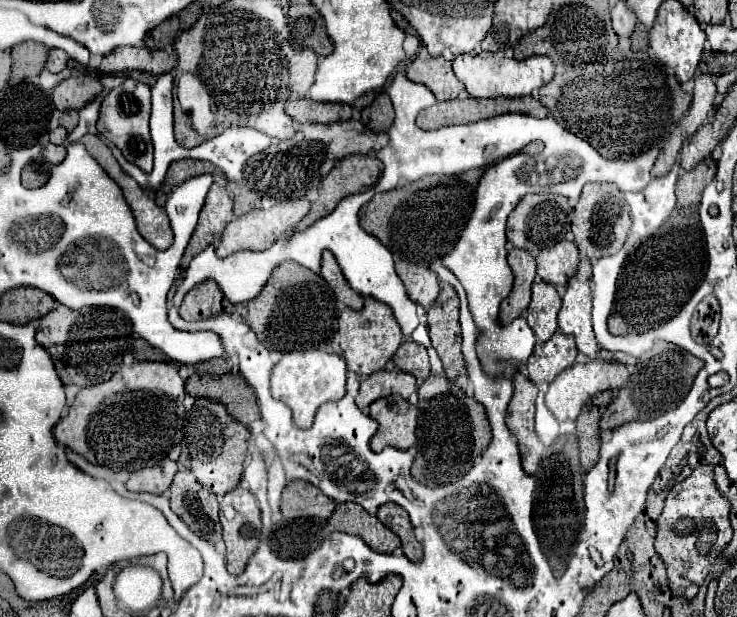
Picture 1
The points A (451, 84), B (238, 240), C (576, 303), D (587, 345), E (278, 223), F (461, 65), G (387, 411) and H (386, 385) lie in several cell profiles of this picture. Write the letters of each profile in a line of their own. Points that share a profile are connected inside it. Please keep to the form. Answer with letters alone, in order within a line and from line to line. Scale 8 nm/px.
A
B E
C D
F
G
H

